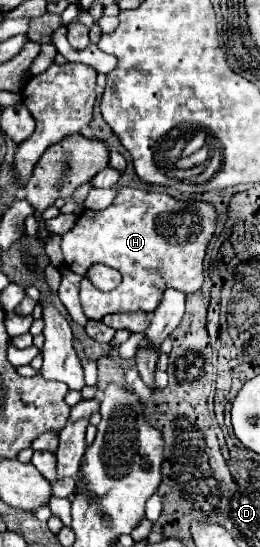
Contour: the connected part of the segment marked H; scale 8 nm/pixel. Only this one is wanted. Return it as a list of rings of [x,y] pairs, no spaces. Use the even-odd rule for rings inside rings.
[[[120,188],[116,200],[104,210],[84,210],[76,222],[76,226],[62,236],[62,252],[66,266],[82,276],[80,284],[80,302],[84,316],[88,320],[102,320],[112,312],[154,312],[162,302],[162,292],[166,288],[180,290],[184,294],[194,294],[204,284],[204,256],[208,242],[214,234],[218,222],[218,212],[210,202],[198,200],[176,200],[166,192],[148,192],[138,188]],[[94,264],[104,264],[116,268],[122,274],[122,282],[118,288],[110,292],[100,292],[90,278],[86,276],[88,268]]]

